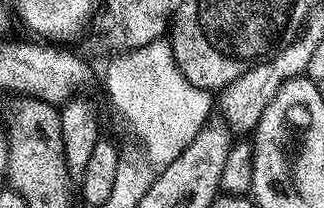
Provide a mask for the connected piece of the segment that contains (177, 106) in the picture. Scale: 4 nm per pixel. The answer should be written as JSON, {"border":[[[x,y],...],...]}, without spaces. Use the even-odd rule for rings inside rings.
{"border":[[[168,39],[150,42],[139,49],[120,51],[113,57],[115,58],[110,60],[105,70],[105,90],[109,104],[116,116],[130,129],[128,131],[132,137],[145,146],[151,162],[157,166],[167,166],[193,142],[201,128],[210,121],[209,114],[215,108],[214,95],[185,80],[183,73],[175,66],[175,57]]]}

